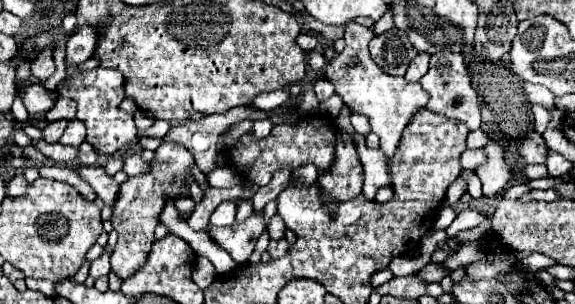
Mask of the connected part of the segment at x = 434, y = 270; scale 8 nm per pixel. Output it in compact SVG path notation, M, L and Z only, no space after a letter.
M428 264L428 266L424 266L422 270L414 272L414 276L416 276L416 278L422 278L424 282L440 282L442 276L446 276L446 270L440 268L440 266L442 266L442 264Z

